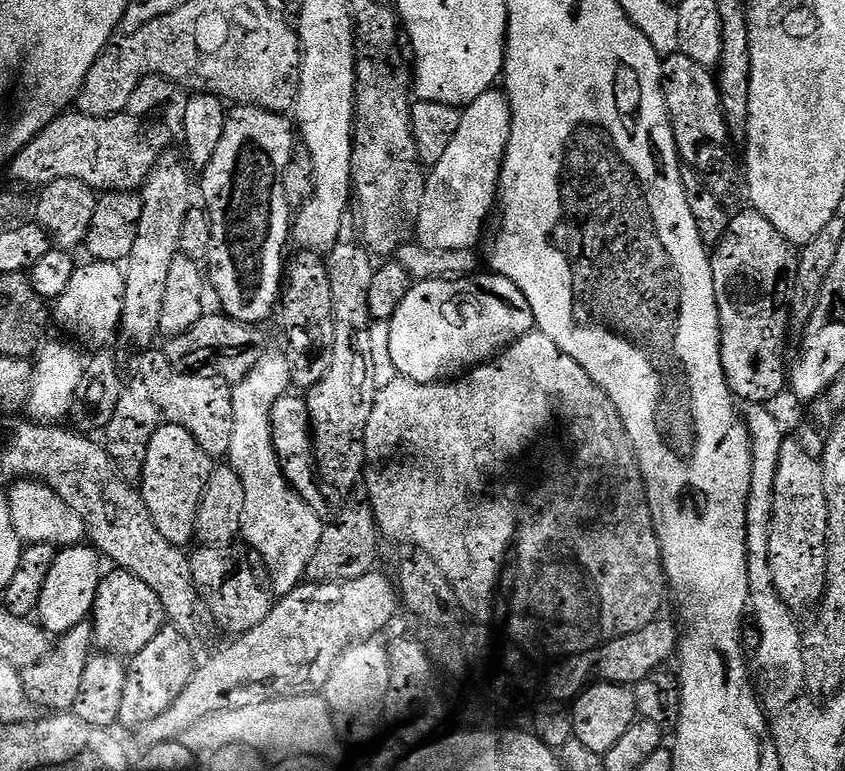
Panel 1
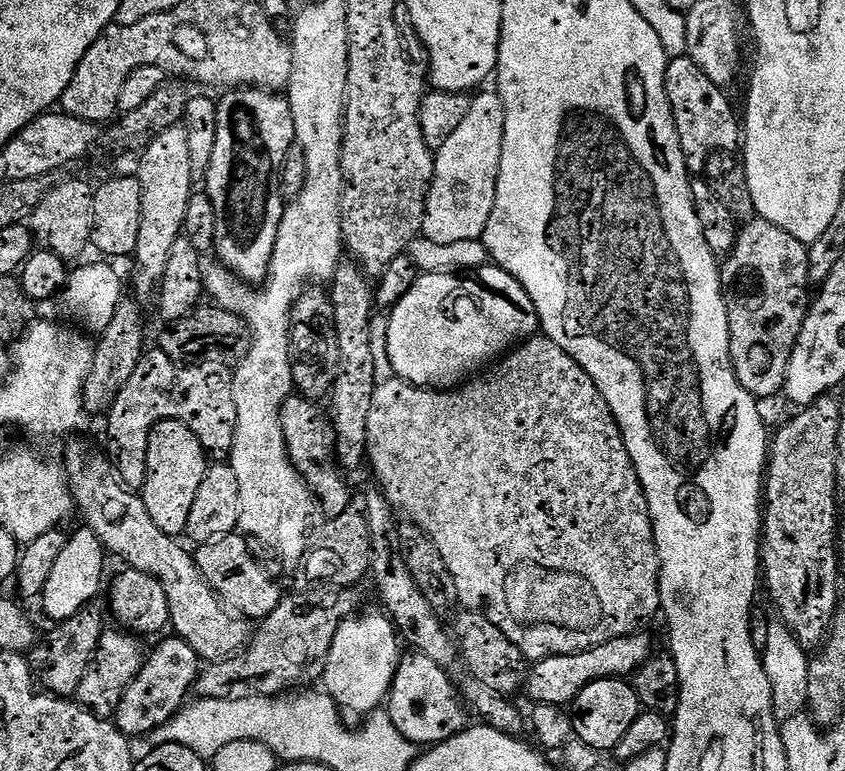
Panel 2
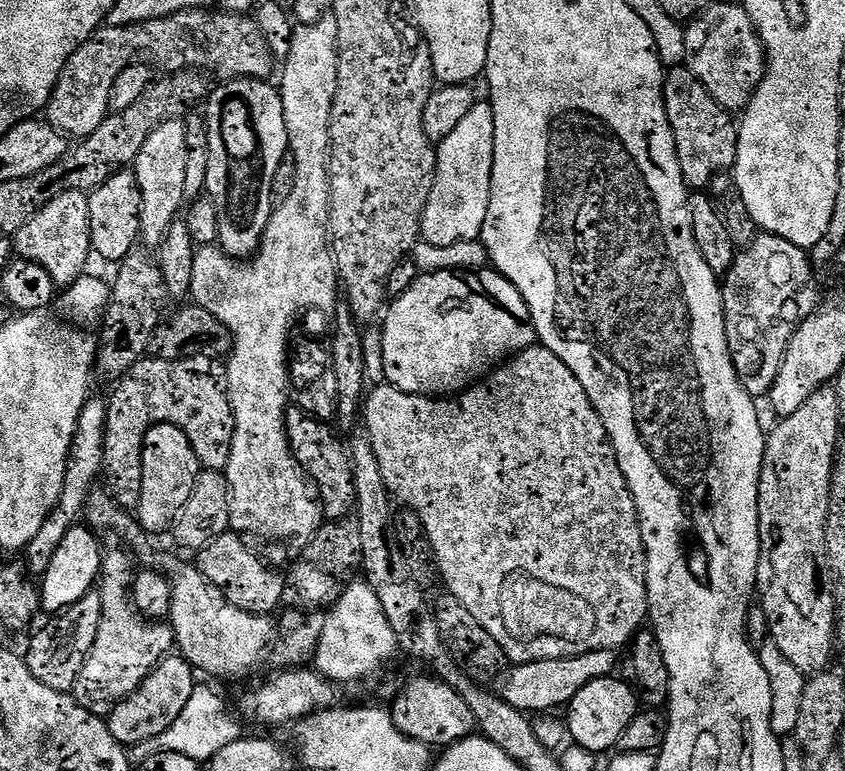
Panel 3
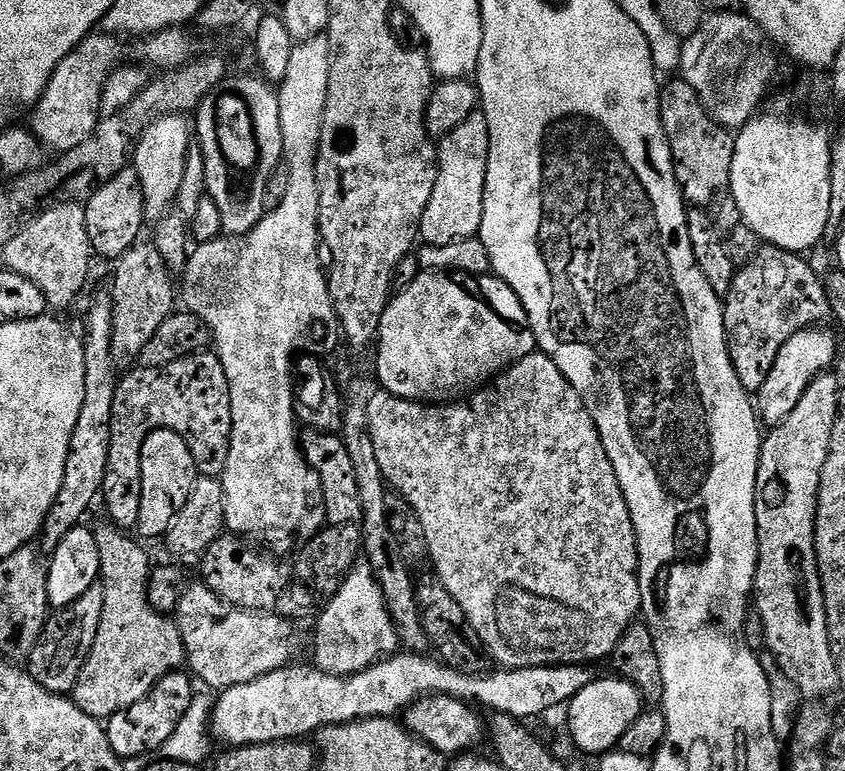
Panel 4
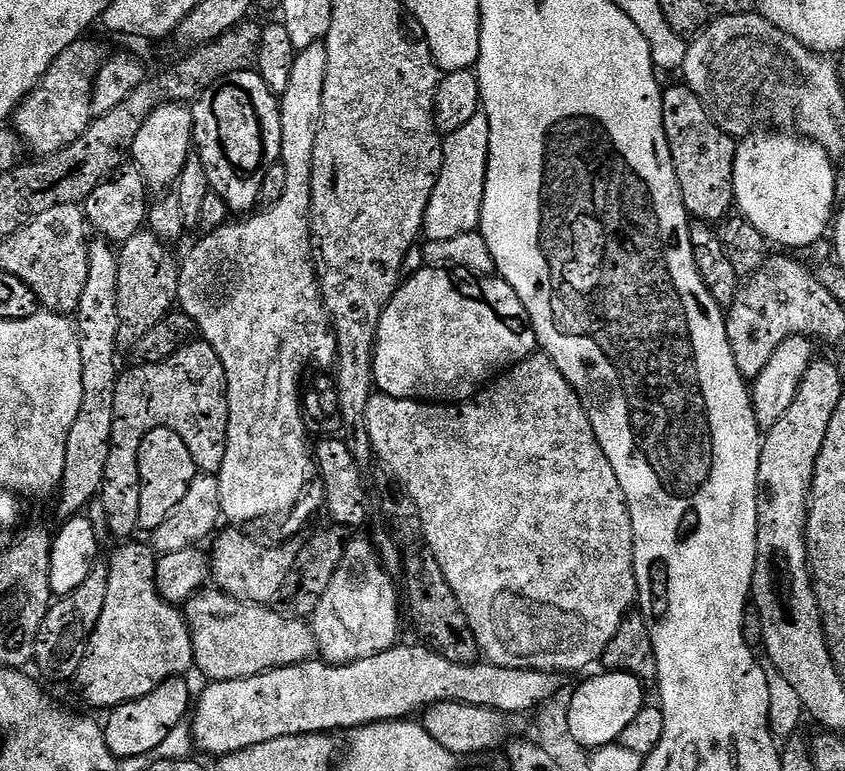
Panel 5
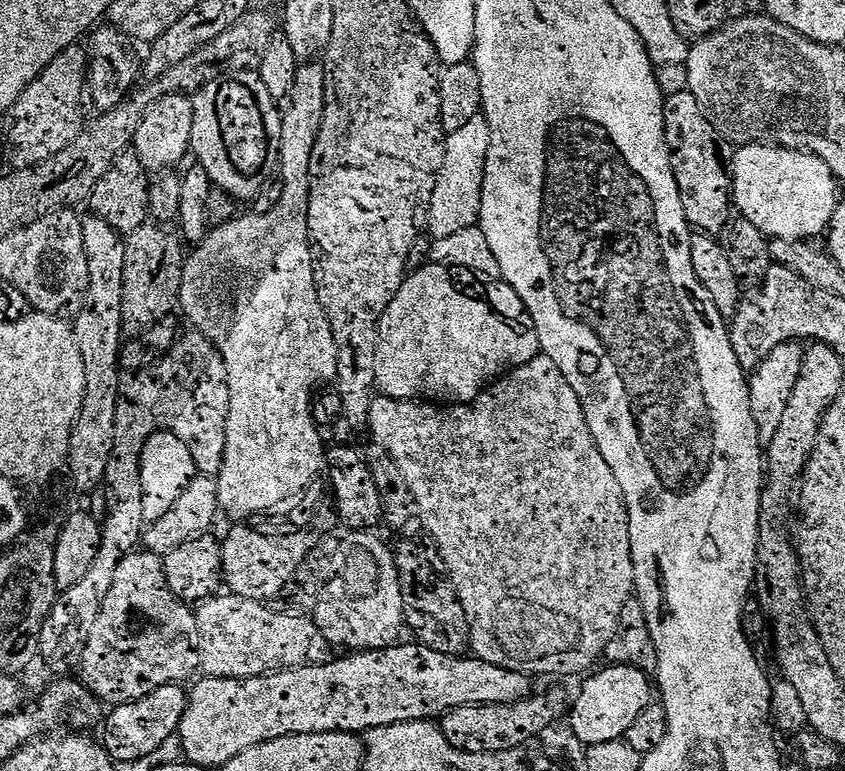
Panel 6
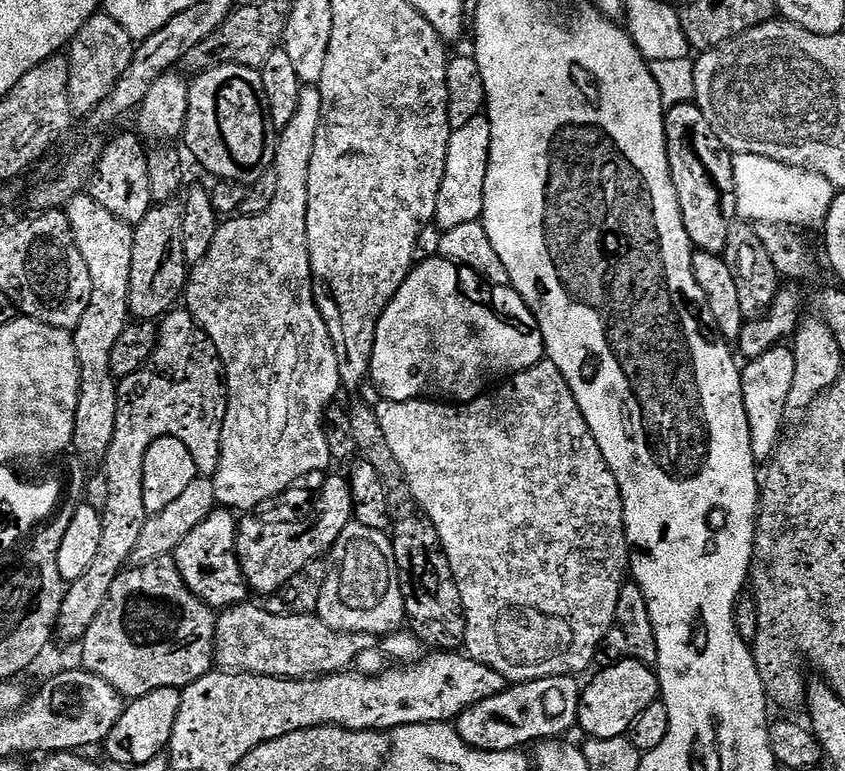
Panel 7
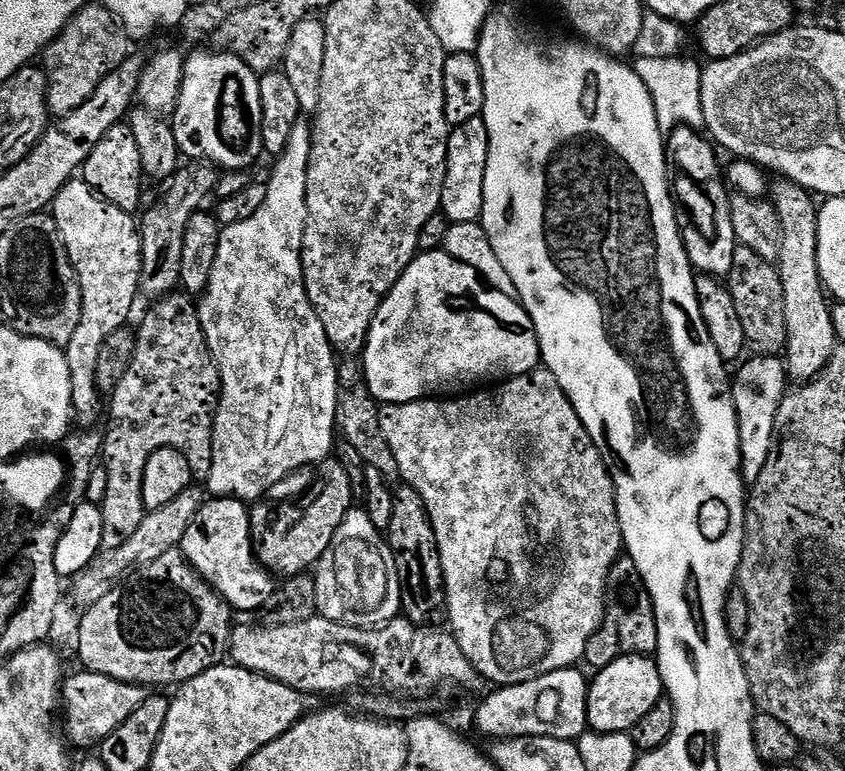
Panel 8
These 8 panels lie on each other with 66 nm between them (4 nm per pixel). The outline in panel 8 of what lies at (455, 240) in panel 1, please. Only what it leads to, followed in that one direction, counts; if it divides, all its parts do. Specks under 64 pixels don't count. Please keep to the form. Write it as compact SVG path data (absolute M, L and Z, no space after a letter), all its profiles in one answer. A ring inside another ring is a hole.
M483 115L470 118L470 122L455 125L448 133L448 169L440 199L440 212L449 224L477 222L484 205L488 135Z

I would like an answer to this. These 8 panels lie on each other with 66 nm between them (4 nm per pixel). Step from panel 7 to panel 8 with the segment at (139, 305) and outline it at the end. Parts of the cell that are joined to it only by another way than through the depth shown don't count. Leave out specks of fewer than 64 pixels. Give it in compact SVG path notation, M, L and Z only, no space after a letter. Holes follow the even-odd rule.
M212 166L181 167L172 177L164 192L164 201L156 204L139 221L140 230L140 292L143 295L163 298L177 291L182 270L182 238L186 234L186 222L195 212L205 207L204 199L216 191L218 172Z

